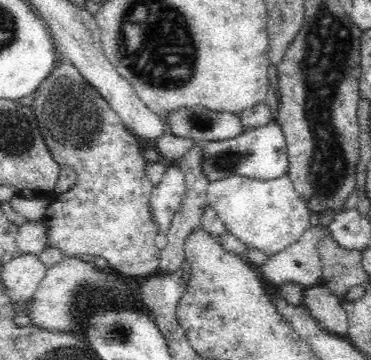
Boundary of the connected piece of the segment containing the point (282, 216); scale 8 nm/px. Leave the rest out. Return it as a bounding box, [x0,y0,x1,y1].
[208,174,312,256]

